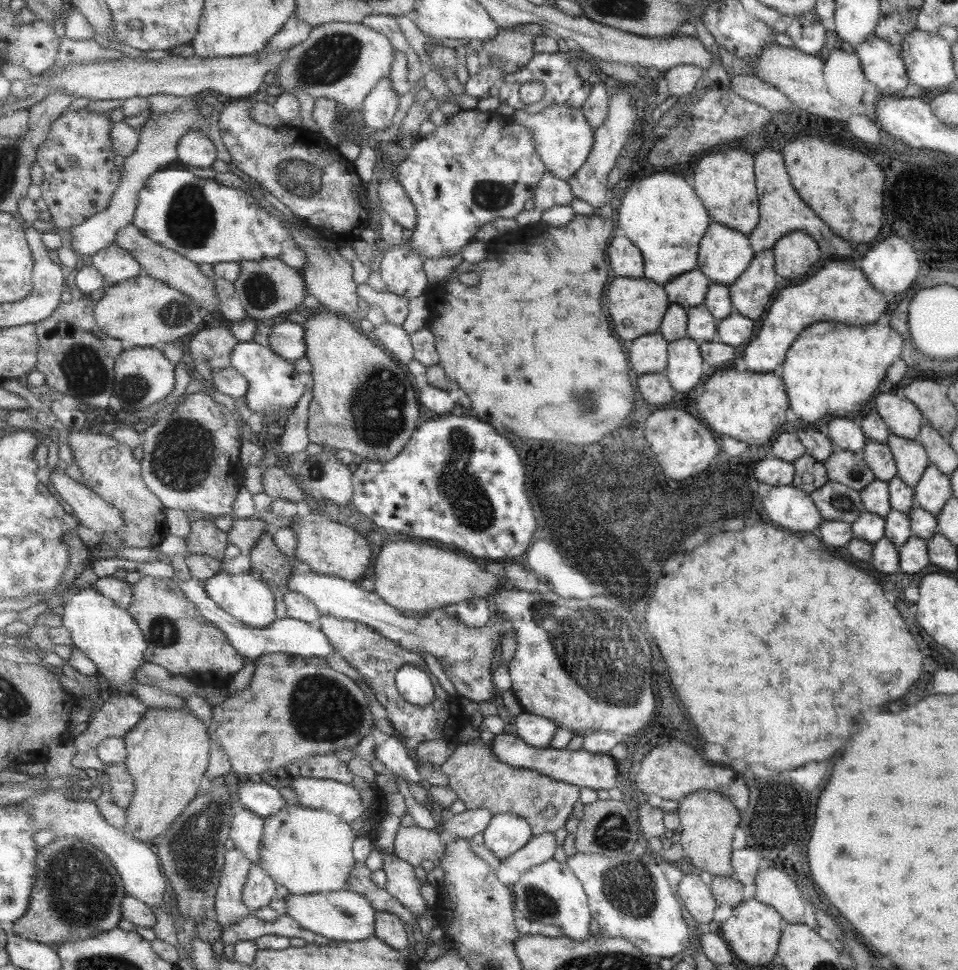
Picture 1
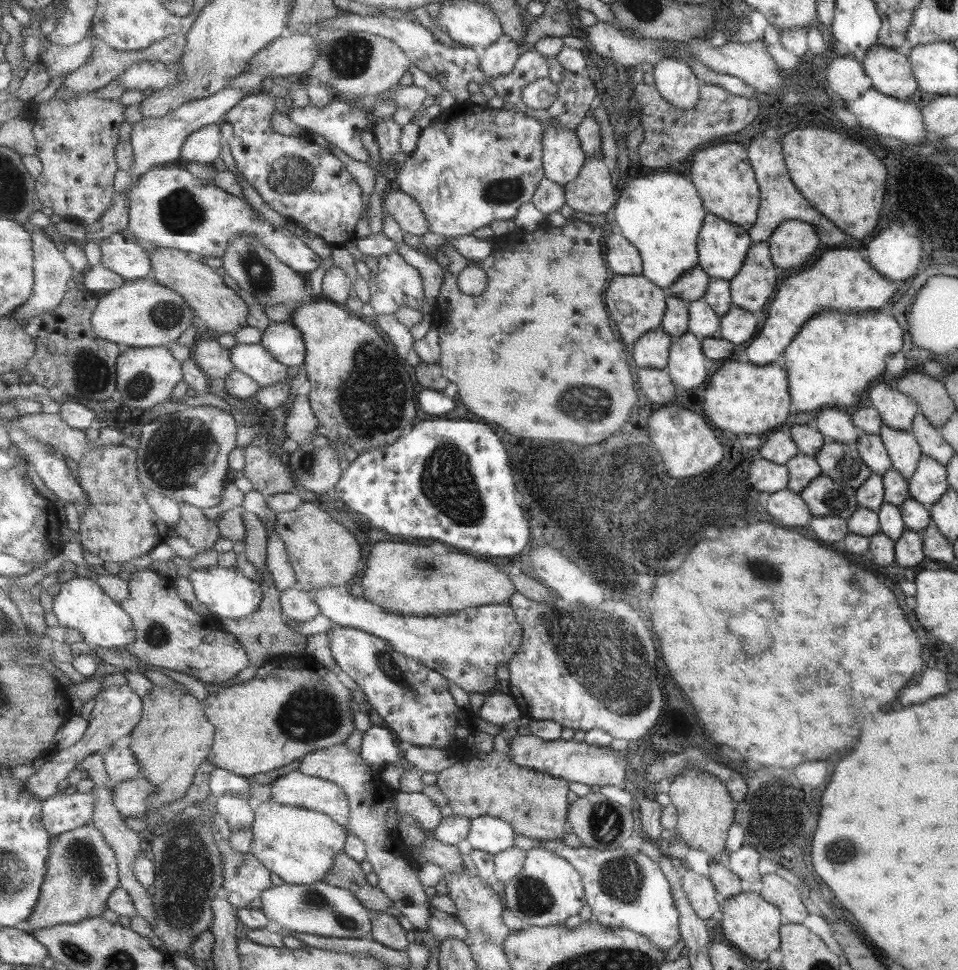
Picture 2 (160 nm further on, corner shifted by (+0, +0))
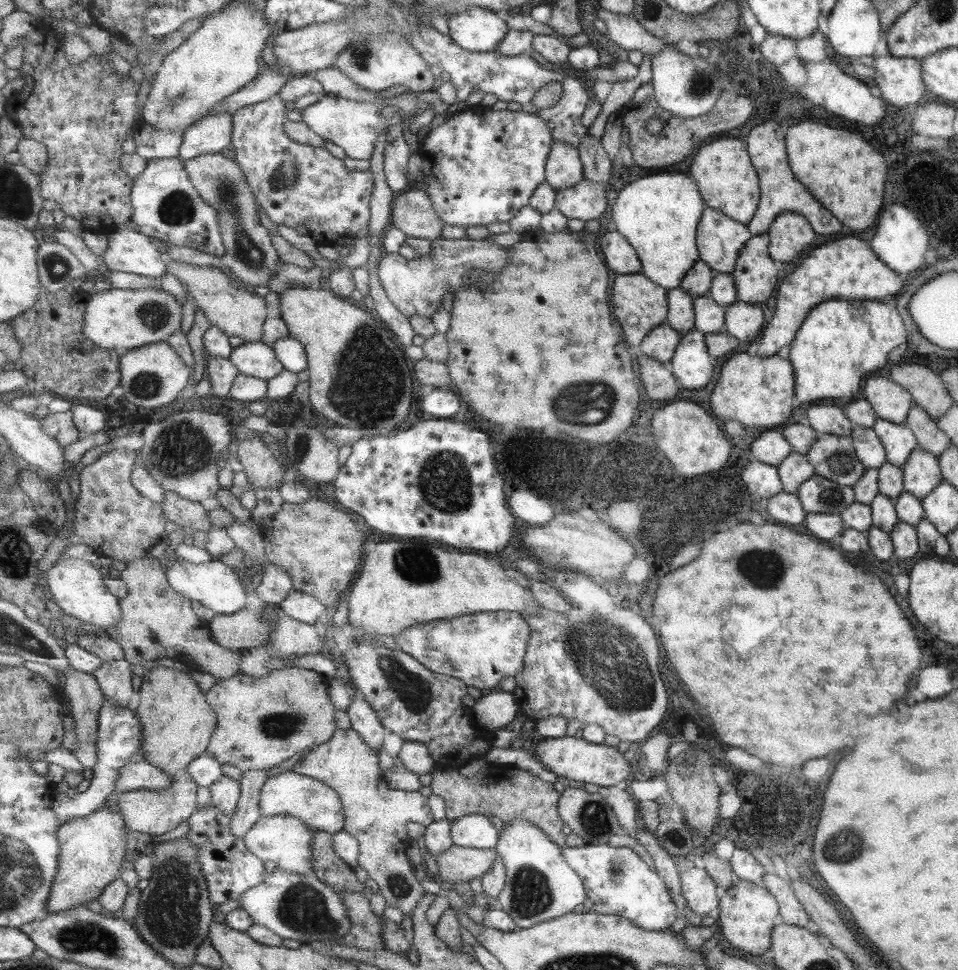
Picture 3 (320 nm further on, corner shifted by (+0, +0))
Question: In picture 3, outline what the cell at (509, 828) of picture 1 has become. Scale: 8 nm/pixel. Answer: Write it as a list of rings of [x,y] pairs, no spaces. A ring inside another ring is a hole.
[[[482,814],[459,817],[451,825],[451,838],[459,847],[491,850],[497,848],[499,836],[490,817]]]

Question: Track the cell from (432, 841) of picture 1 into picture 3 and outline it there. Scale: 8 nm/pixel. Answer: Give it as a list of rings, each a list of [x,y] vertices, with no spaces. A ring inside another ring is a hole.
[[[454,845],[437,858],[439,876],[449,883],[457,880],[469,882],[485,876],[496,863],[496,848],[481,850]]]

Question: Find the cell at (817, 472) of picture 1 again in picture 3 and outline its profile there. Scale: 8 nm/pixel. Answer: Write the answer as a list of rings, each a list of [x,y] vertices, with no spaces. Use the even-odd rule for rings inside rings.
[[[791,451],[777,466],[778,477],[782,491],[787,494],[796,494],[797,487],[814,475],[811,464],[805,455]]]

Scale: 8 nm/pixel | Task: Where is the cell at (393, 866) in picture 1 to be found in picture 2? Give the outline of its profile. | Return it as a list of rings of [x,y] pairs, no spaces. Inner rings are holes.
[[[341,742],[329,748],[322,748],[317,752],[303,757],[300,772],[309,776],[316,776],[322,780],[329,780],[338,784],[350,800],[350,823],[348,830],[365,842],[366,860],[372,865],[373,871],[379,877],[378,886],[386,892],[393,901],[393,906],[404,914],[417,931],[430,930],[430,920],[433,913],[432,902],[425,894],[425,886],[419,880],[421,865],[413,858],[410,847],[406,846],[400,838],[398,828],[389,826],[389,817],[392,808],[396,810],[396,820],[401,820],[405,814],[415,818],[417,824],[429,831],[435,831],[443,817],[439,814],[439,806],[423,793],[399,794],[384,780],[379,778],[371,766]]]

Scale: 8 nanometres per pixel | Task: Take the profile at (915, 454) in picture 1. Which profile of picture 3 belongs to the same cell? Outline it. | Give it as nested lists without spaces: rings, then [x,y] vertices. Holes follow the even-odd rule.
[[[876,418],[873,426],[877,438],[882,441],[886,451],[886,462],[902,467],[910,456],[910,452],[918,446],[917,438],[905,422],[895,424],[882,418]]]

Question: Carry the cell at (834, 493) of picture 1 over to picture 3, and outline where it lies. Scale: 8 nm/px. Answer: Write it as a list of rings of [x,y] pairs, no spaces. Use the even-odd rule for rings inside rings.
[[[815,474],[797,487],[795,495],[806,513],[839,515],[855,501],[852,487]]]

